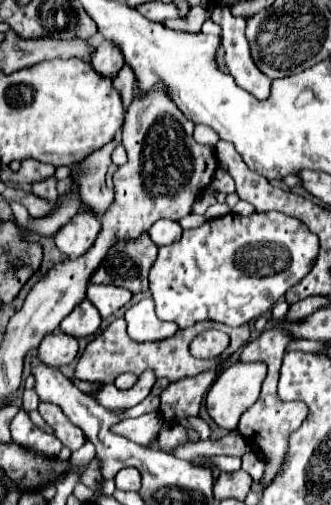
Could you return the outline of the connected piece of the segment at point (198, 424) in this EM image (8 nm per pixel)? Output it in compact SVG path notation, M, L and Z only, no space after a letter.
M189 416L189 426L191 430L195 430L199 434L199 440L207 440L211 436L211 430L209 430L209 424L205 424L201 418L195 418L195 416Z

